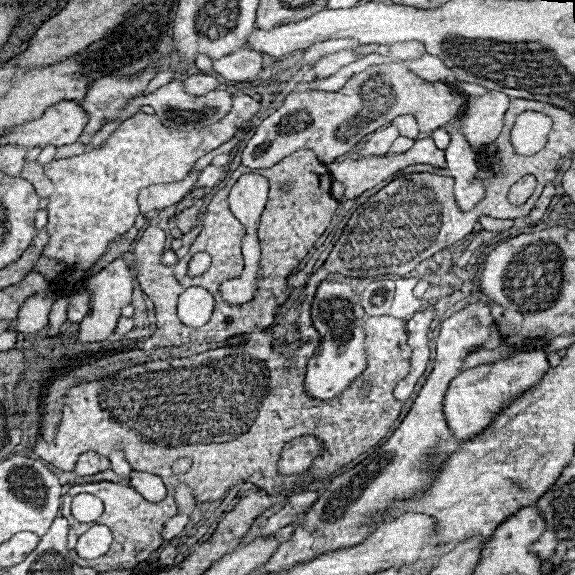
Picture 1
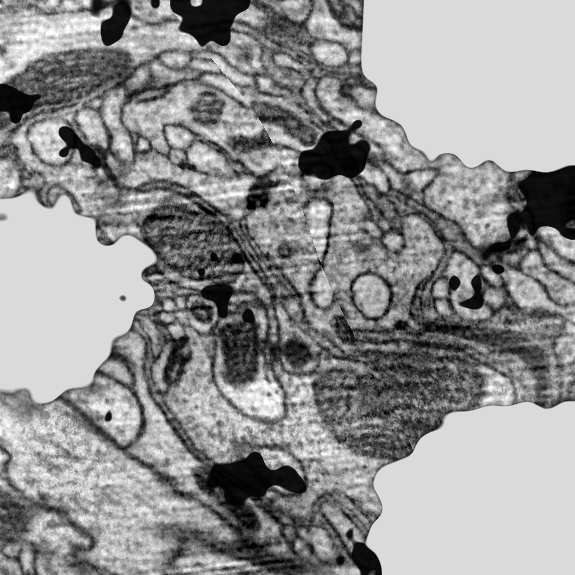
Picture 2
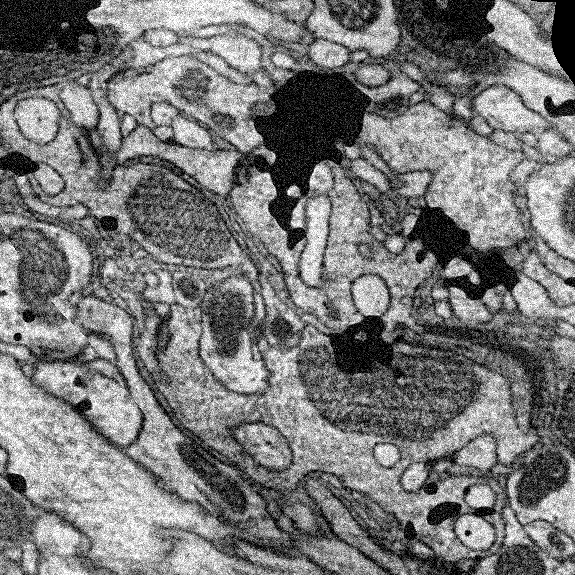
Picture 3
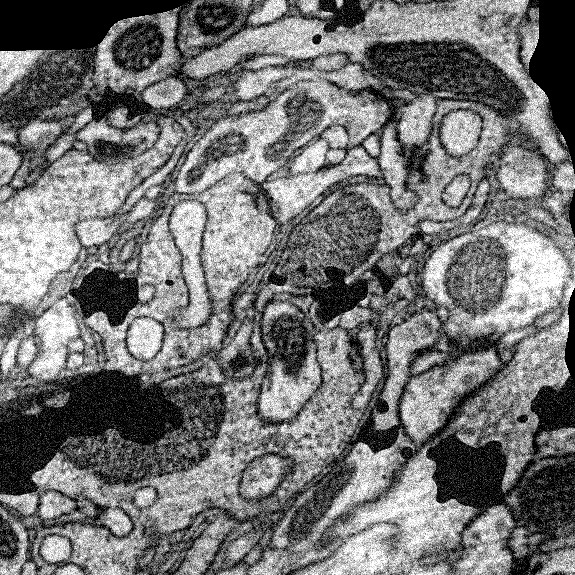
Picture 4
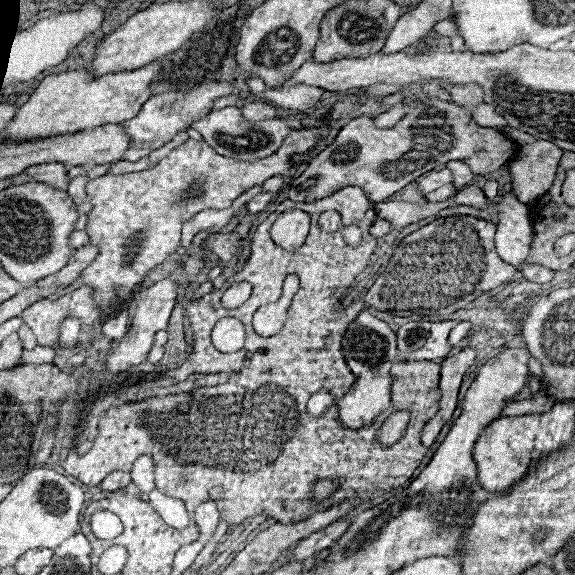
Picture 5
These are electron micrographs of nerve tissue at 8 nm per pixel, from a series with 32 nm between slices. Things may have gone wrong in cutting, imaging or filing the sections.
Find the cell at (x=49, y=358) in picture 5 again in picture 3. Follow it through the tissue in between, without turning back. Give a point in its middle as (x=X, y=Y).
(x=564, y=329)

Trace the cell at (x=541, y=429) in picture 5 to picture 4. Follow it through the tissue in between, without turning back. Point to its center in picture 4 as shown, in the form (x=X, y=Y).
(x=427, y=400)

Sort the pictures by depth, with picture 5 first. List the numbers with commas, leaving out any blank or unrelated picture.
5, 1, 4, 3, 2

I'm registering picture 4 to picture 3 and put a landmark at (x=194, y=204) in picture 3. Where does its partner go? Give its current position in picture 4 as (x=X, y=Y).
(x=312, y=230)

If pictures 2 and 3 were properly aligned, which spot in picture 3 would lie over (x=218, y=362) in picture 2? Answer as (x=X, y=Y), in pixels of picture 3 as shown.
(x=204, y=339)

